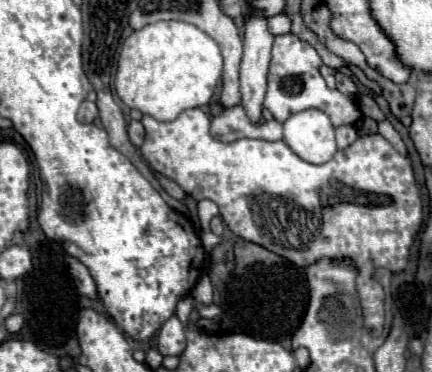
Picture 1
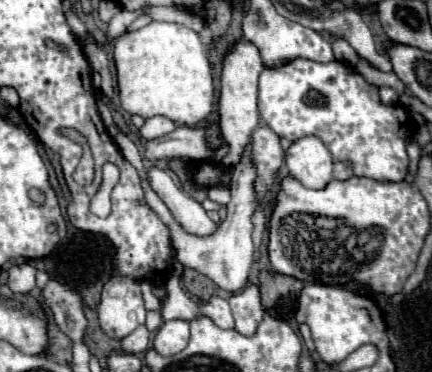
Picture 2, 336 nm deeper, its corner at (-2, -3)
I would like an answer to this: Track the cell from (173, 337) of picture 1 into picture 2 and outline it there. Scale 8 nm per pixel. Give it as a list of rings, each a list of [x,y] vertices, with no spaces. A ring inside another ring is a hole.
[[[170,320],[170,322],[164,322],[164,324],[160,326],[160,330],[156,332],[154,348],[156,348],[156,352],[162,354],[162,356],[178,354],[180,350],[186,348],[188,336],[190,336],[188,322],[184,322],[184,320]]]

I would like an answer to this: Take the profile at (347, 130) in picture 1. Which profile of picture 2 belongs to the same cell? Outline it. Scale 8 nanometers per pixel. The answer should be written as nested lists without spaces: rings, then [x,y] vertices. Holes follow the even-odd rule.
[[[336,162],[334,164],[334,178],[336,180],[346,180],[350,176],[354,176],[354,170],[352,170],[350,162]]]

